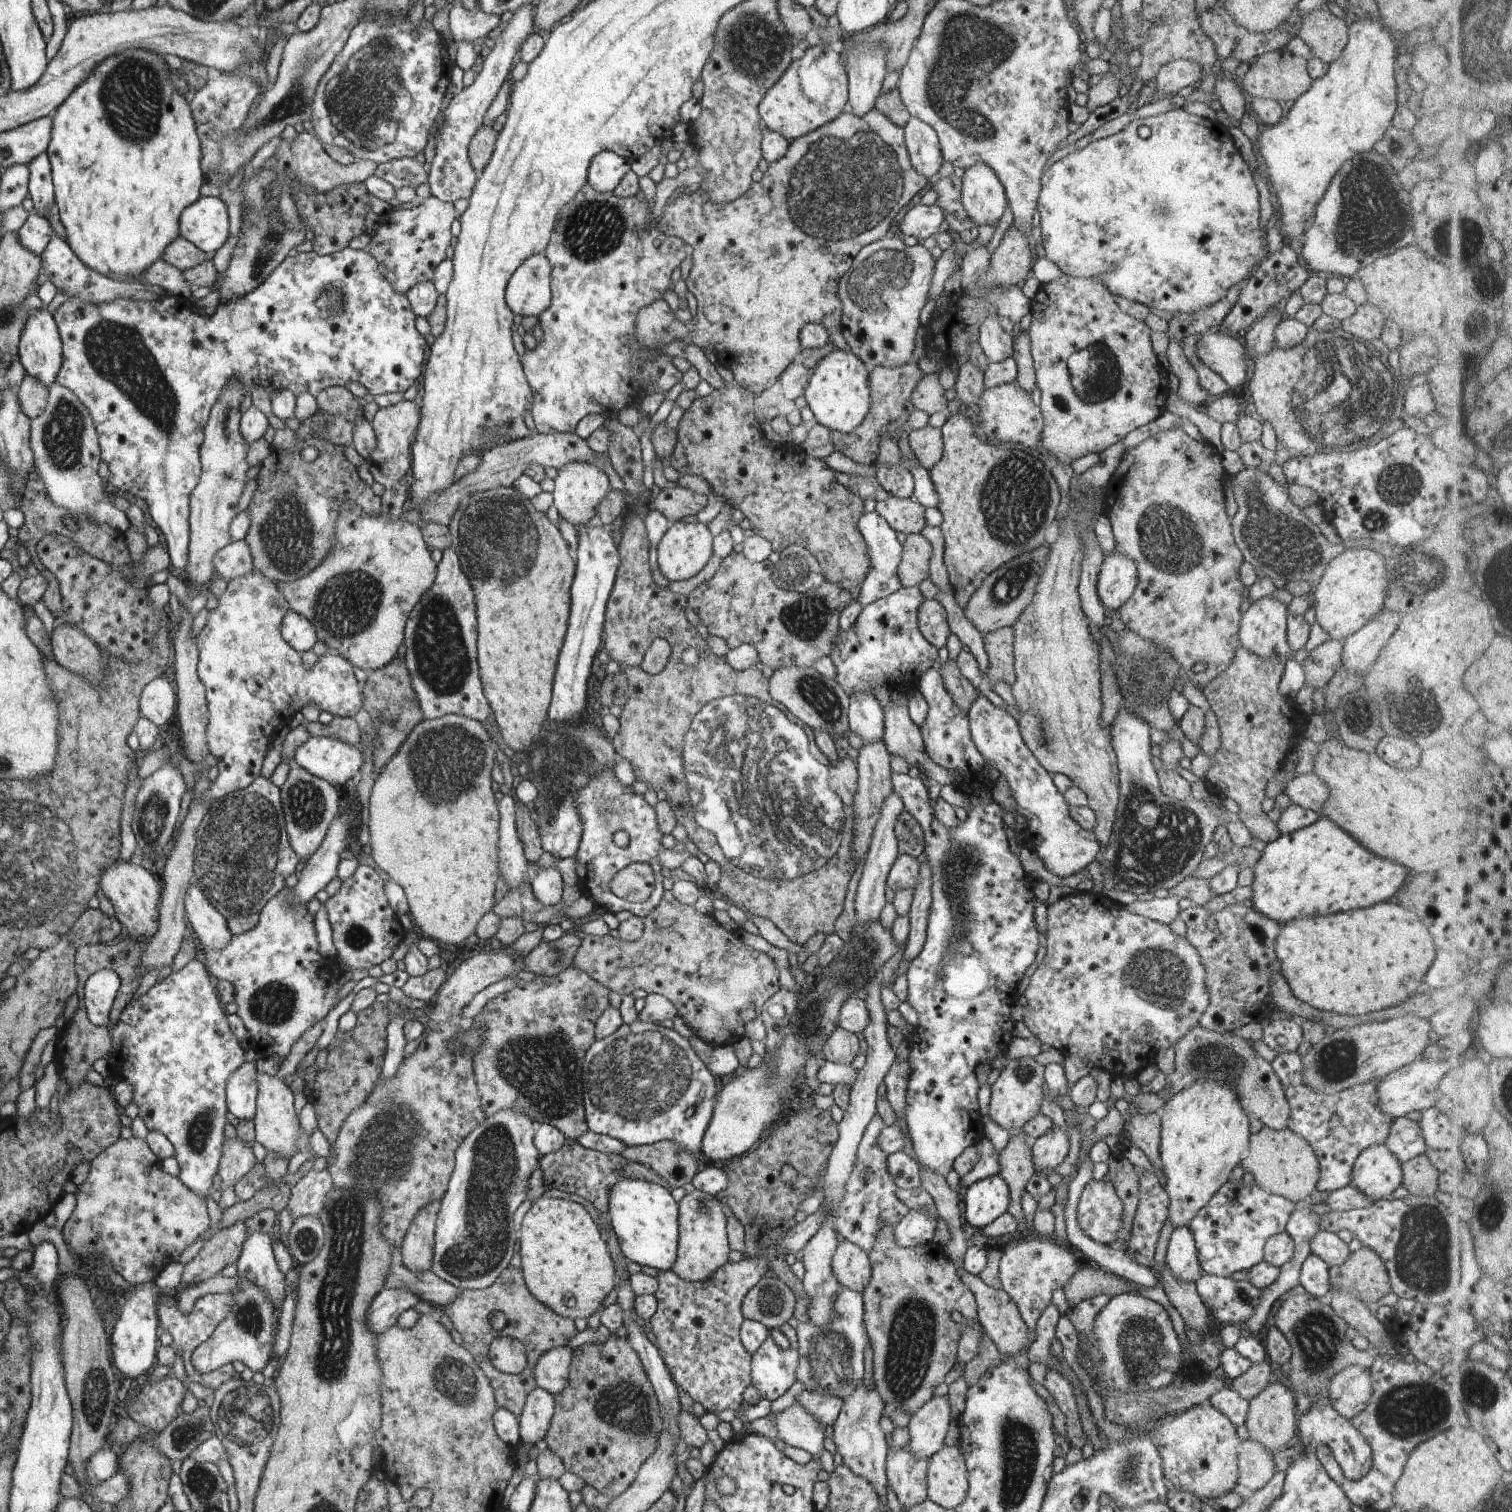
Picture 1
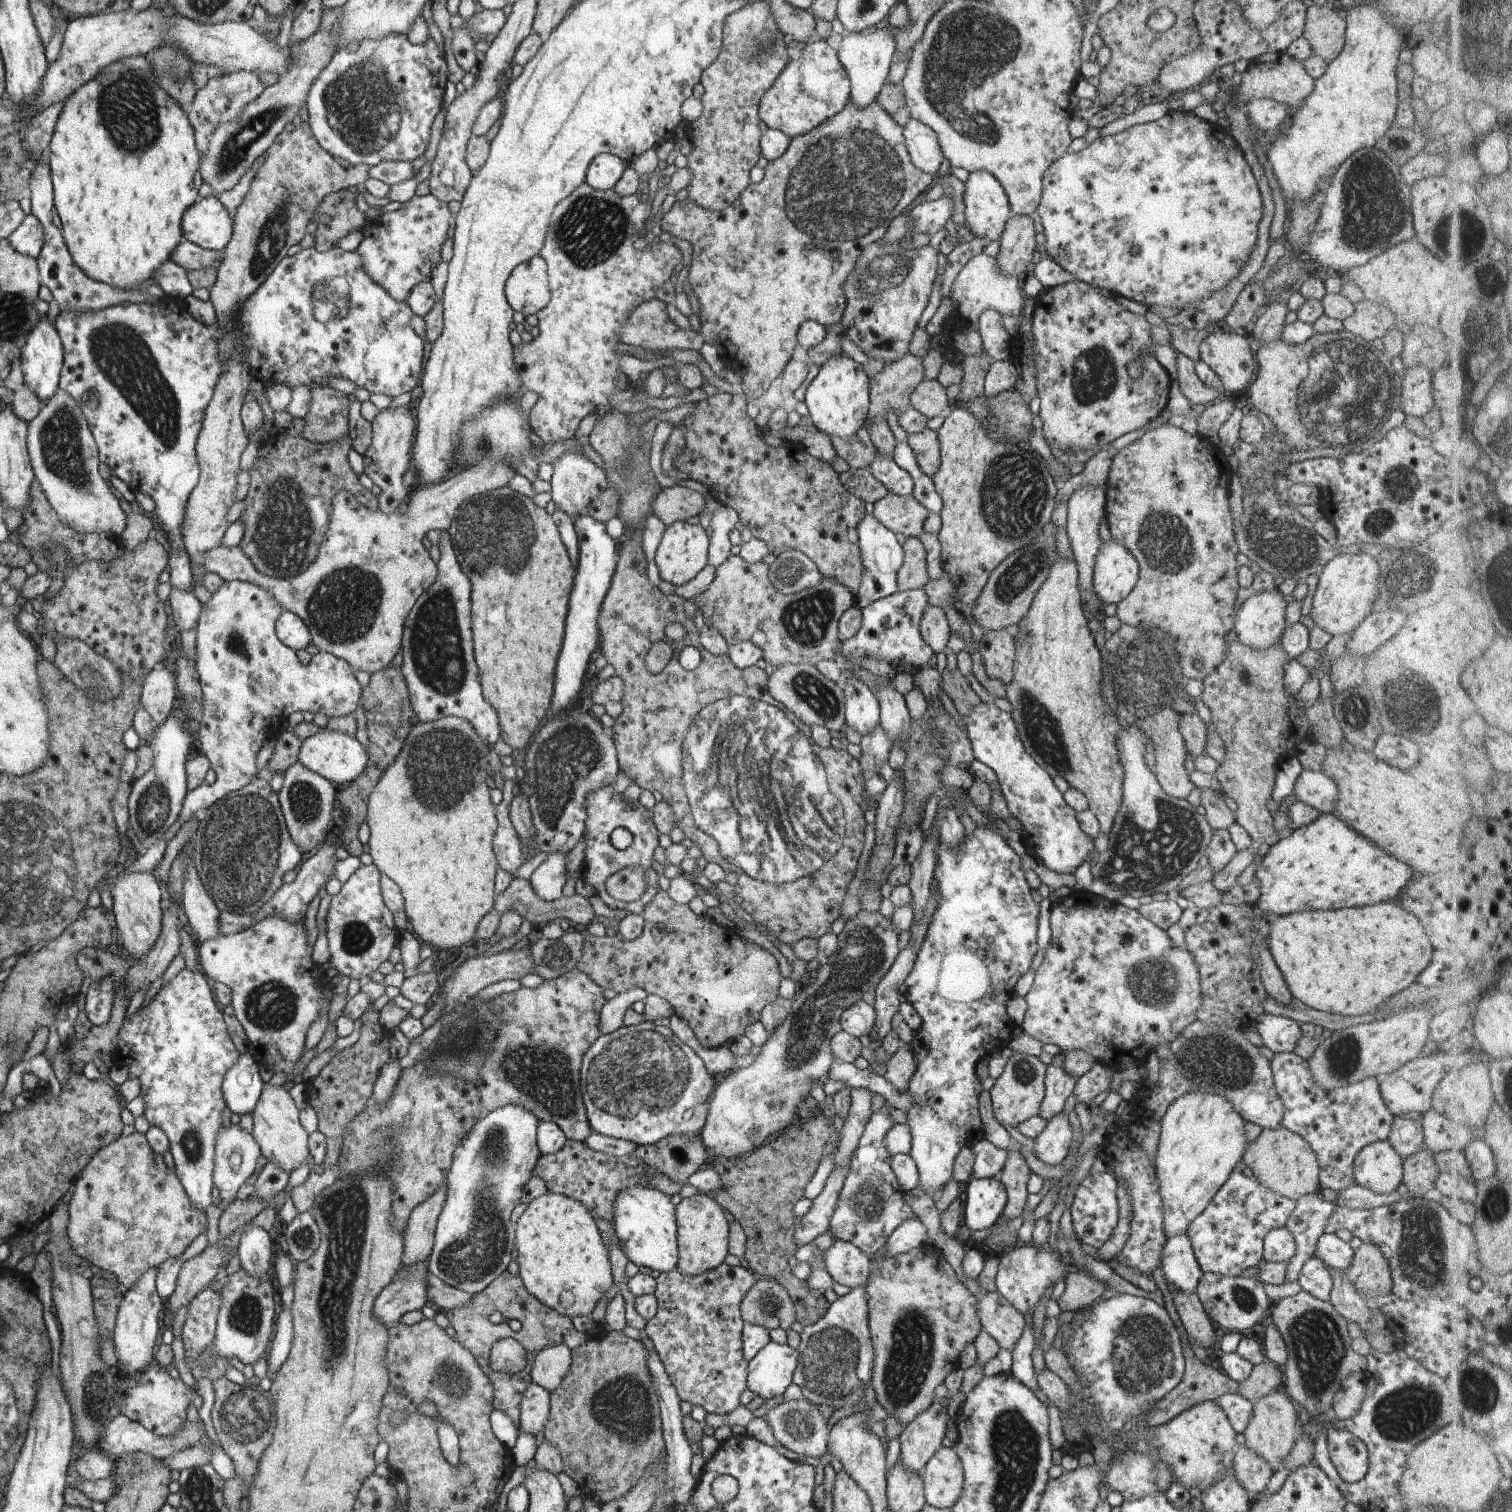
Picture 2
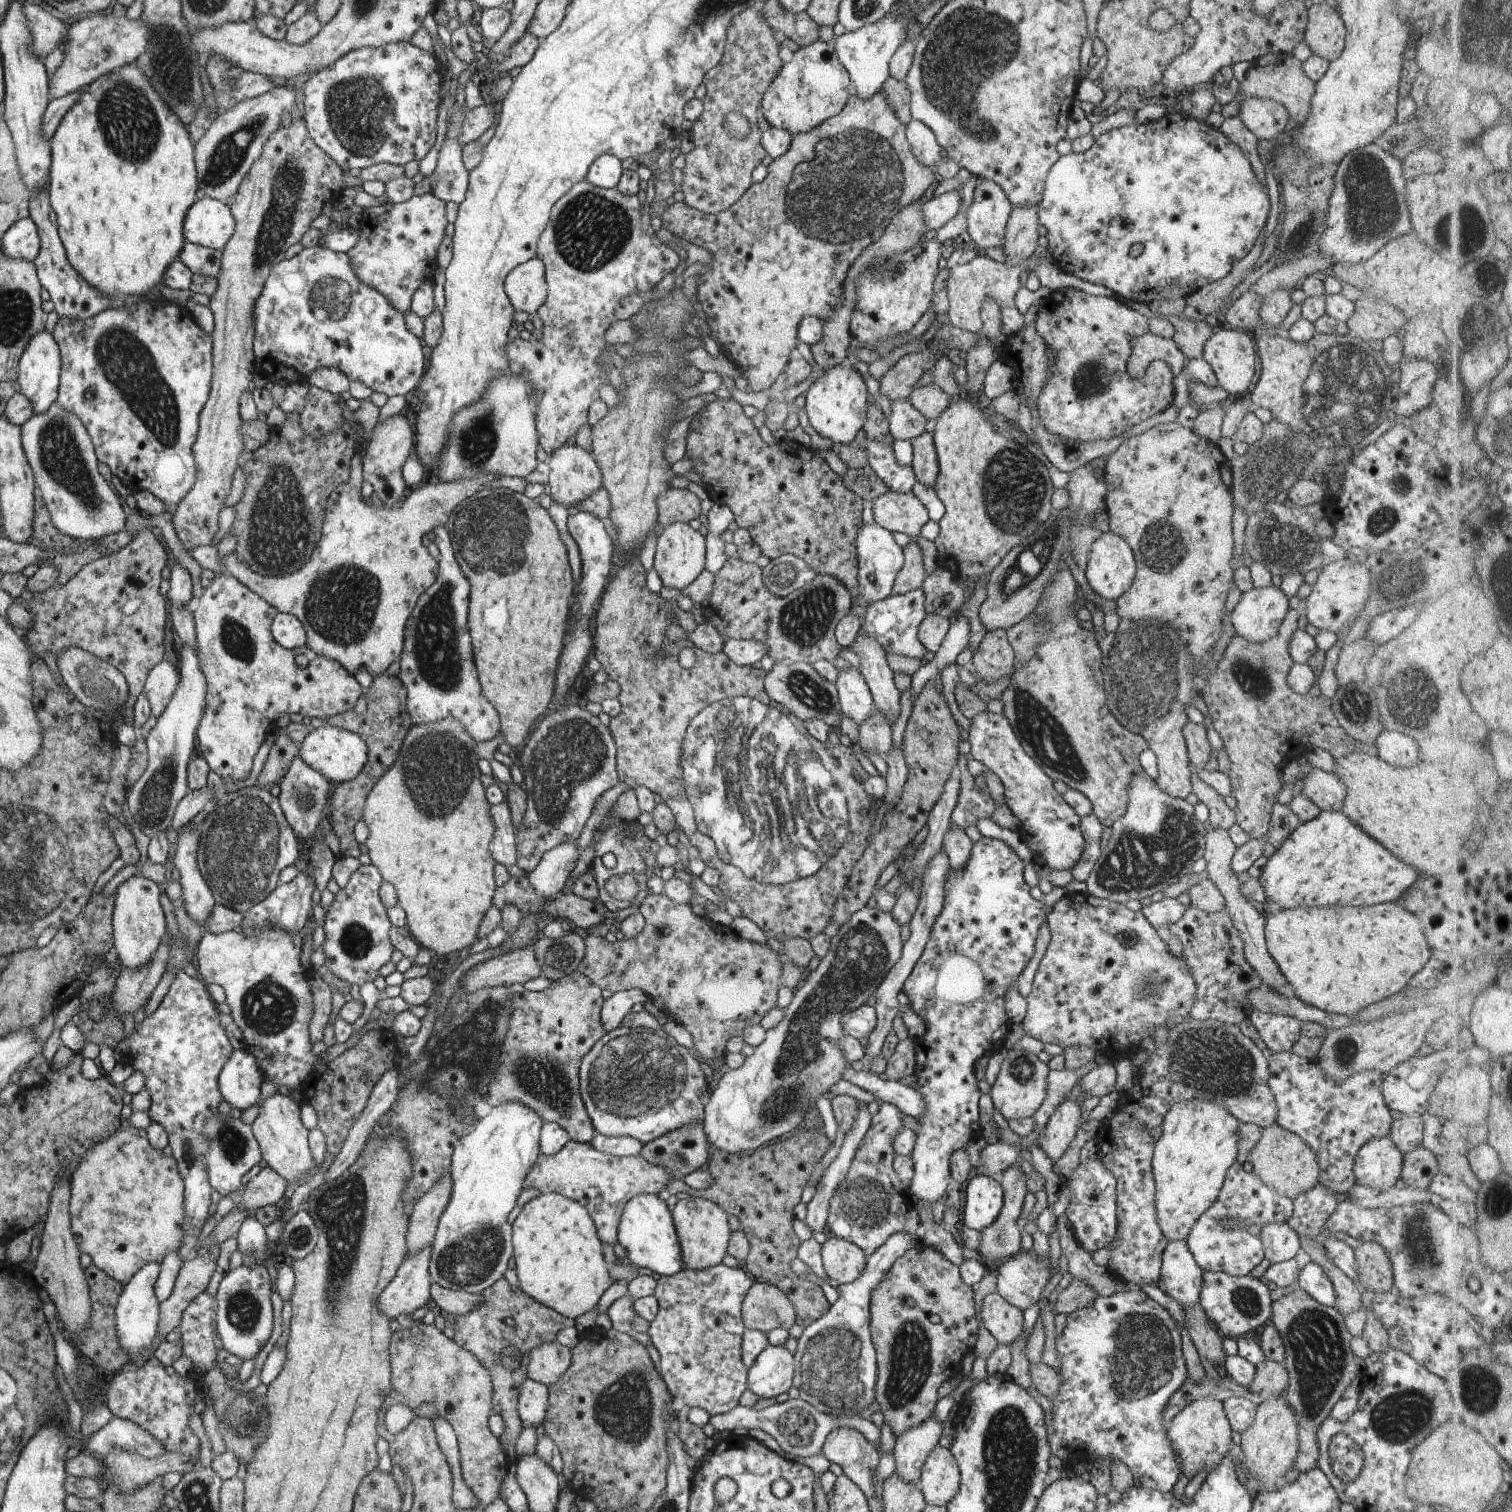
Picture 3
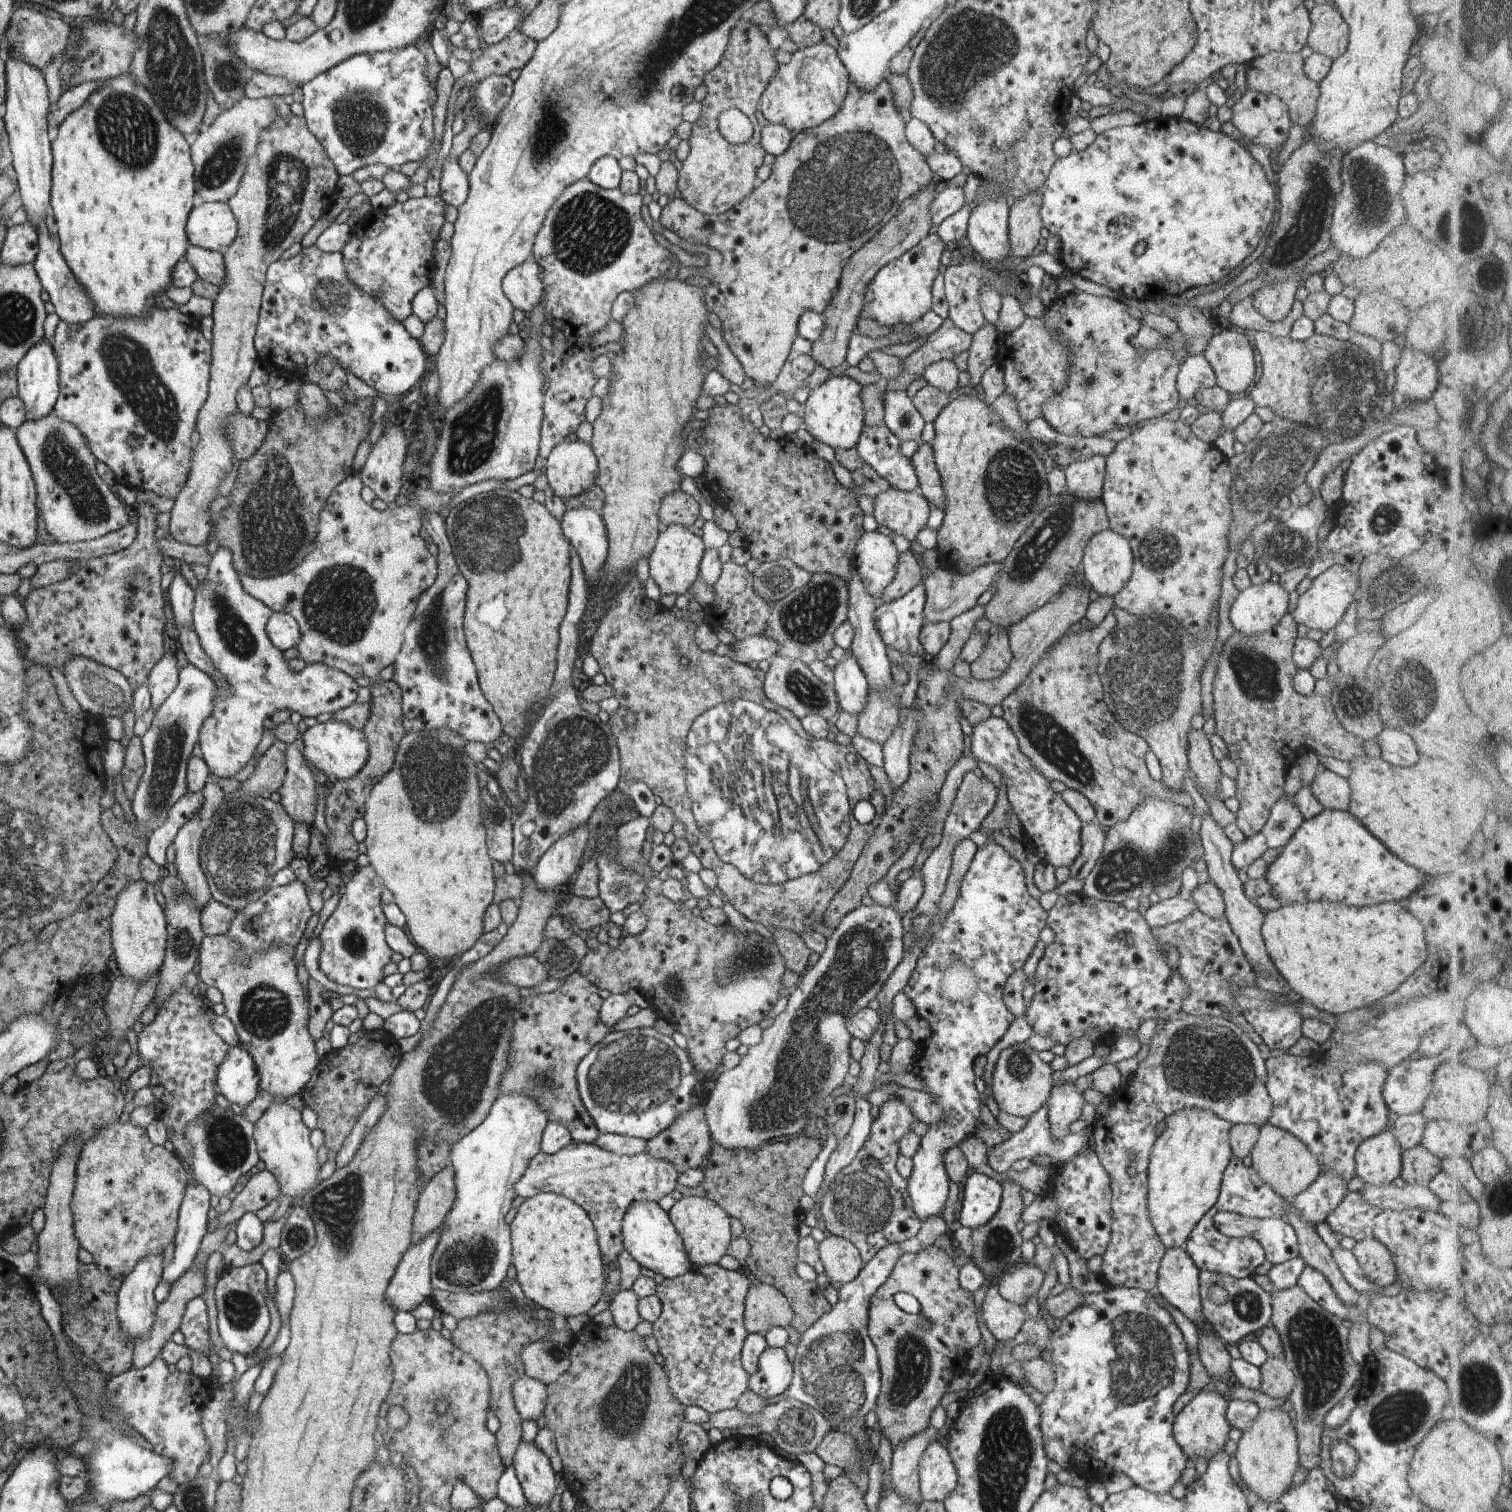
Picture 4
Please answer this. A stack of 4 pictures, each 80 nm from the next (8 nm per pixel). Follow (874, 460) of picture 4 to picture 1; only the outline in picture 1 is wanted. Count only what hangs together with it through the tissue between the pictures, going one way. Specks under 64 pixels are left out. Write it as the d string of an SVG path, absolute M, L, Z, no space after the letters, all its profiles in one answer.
M878 463L876 478L884 490L895 497L910 499L914 492L915 480L913 474L902 464L896 466L884 466Z

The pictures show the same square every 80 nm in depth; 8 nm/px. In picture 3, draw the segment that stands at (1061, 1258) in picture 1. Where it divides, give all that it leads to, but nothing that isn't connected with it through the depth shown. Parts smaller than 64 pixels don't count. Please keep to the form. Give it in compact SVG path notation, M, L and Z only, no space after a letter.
M1020 1250L1014 1256L1007 1257L1002 1264L996 1266L996 1271L997 1293L1021 1311L1033 1304L1040 1304L1051 1278L1049 1262L1046 1258L1040 1258L1034 1250Z

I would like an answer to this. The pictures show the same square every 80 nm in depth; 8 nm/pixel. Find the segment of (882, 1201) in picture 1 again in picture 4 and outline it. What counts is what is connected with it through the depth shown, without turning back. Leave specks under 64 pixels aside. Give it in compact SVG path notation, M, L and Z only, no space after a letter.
M894 1099L886 1101L879 1108L878 1117L873 1119L864 1146L823 1197L821 1213L828 1234L852 1241L859 1248L864 1264L882 1247L890 1243L902 1244L920 1230L922 1221L912 1208L907 1180L896 1170L899 1140L912 1131L914 1120L915 1114L907 1104Z

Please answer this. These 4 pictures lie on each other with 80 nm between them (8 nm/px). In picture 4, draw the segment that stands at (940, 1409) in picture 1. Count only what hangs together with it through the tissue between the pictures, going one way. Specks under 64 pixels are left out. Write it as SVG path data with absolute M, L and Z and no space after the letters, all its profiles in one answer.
M929 1424L924 1430L893 1448L890 1479L901 1497L918 1504L923 1501L919 1489L919 1462L926 1447L937 1440L937 1437L937 1430Z

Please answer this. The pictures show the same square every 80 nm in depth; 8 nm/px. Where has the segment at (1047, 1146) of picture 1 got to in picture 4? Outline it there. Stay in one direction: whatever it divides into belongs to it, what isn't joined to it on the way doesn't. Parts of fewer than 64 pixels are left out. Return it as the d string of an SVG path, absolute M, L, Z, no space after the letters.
M1074 1083L1054 1085L1047 1100L1049 1110L1049 1131L1053 1139L1062 1139L1070 1130L1068 1126L1081 1118L1082 1094L1076 1092Z

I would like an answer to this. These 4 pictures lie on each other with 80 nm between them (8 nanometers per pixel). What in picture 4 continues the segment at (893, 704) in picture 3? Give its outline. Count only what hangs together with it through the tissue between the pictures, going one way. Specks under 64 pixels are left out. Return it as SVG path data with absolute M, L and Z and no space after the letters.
M854 568L848 580L847 587L849 590L847 619L855 630L849 652L853 654L860 668L863 670L869 688L884 691L891 686L893 679L890 673L890 668L892 668L892 666L888 659L886 645L880 638L880 635L877 633L877 628L875 627L875 618L873 614L879 602L874 600L873 596L867 591L865 584L857 575Z

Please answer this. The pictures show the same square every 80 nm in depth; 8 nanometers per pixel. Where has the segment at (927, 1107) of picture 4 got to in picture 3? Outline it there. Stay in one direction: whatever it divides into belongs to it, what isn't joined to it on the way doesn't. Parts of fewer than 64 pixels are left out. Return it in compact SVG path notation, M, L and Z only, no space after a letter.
M850 1064L843 1070L842 1079L871 1092L881 1103L897 1106L905 1115L919 1118L925 1111L925 1102L919 1091L900 1081L890 1080L864 1068L856 1071Z

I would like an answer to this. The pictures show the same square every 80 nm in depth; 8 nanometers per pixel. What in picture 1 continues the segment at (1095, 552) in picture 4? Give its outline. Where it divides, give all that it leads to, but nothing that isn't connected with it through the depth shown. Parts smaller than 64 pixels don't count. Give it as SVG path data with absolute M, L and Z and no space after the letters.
M1113 550L1113 554L1105 557L1098 580L1096 583L1097 593L1105 610L1109 613L1112 610L1117 611L1134 594L1137 585L1137 566L1132 559L1129 559L1124 553Z

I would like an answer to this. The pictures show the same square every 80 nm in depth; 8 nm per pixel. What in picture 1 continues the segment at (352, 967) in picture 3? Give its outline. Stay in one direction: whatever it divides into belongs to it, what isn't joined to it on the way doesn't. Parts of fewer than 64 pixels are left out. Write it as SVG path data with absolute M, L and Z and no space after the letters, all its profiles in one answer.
M363 862L352 876L342 881L339 891L326 900L325 906L333 930L337 956L351 970L369 970L372 966L381 964L388 956L392 956L394 948L405 938L405 929L398 922L394 910L388 906L380 874Z

